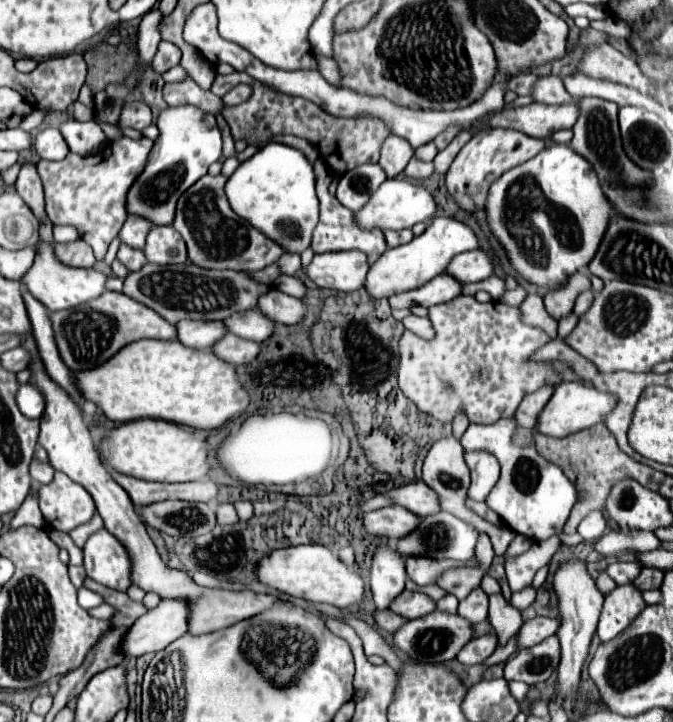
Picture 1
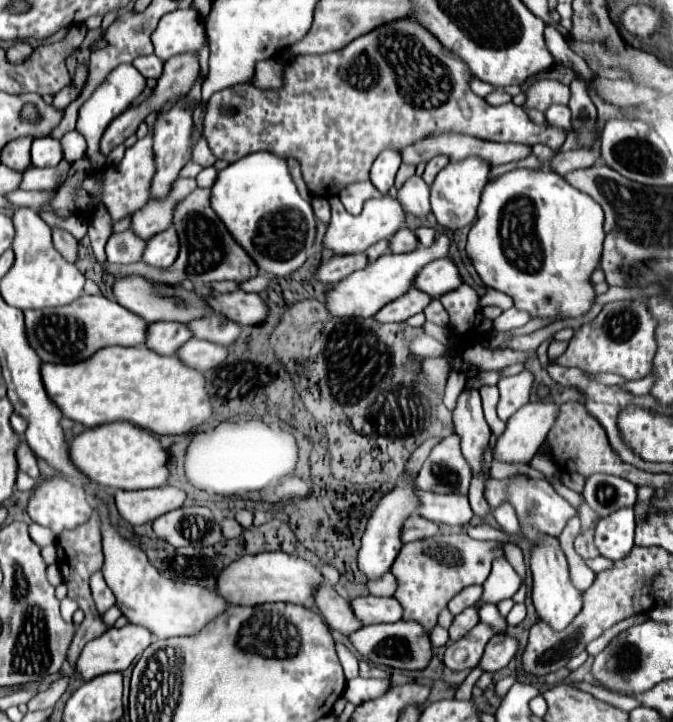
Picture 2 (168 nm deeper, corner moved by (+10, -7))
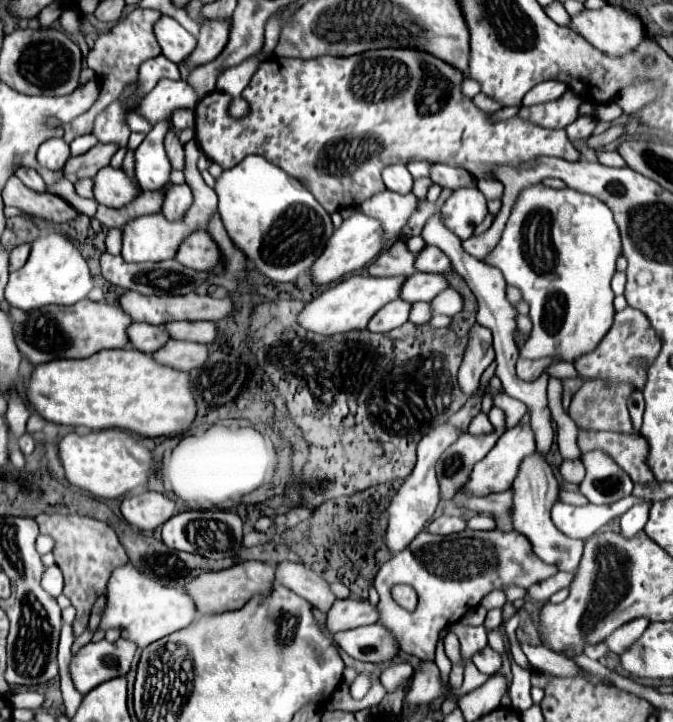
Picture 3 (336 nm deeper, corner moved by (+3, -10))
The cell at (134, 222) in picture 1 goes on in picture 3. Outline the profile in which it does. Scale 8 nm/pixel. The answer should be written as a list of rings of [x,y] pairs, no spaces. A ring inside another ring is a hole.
[[[171,184],[163,204],[163,214],[171,220],[179,220],[189,210],[191,202],[193,202],[193,194],[187,184],[181,184],[181,186]]]

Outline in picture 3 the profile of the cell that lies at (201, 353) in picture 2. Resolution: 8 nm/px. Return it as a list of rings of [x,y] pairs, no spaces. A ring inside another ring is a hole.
[[[169,340],[165,342],[159,350],[155,350],[153,360],[157,364],[189,372],[193,368],[203,366],[207,358],[207,346],[199,342],[179,342],[179,340]]]

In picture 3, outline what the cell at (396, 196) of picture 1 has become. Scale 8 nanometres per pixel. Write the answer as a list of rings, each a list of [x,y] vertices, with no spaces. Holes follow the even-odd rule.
[[[359,210],[343,220],[343,224],[331,234],[331,238],[327,240],[325,250],[321,252],[321,256],[315,260],[315,264],[309,268],[309,276],[313,284],[331,284],[339,278],[343,278],[345,274],[351,274],[363,266],[367,266],[383,248],[383,230],[379,226],[379,222],[375,222],[373,218],[367,218],[365,214],[361,214]]]

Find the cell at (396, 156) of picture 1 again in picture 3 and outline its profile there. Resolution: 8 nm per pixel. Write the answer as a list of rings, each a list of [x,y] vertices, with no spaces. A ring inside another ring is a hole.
[[[393,164],[383,170],[383,182],[387,190],[399,192],[399,194],[409,194],[413,188],[413,176],[403,164]]]

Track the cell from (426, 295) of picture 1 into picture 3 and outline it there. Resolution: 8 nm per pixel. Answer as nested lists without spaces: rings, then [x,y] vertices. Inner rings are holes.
[[[391,300],[387,306],[383,306],[367,324],[369,332],[389,332],[409,320],[409,308],[411,304],[403,300]]]

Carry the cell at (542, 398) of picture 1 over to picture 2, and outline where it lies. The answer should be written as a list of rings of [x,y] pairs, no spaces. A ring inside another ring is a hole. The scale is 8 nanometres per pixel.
[[[524,369],[518,375],[504,377],[498,383],[498,389],[500,389],[498,417],[502,421],[508,421],[522,405],[526,405],[530,401],[534,387],[536,387],[536,379],[528,369]]]

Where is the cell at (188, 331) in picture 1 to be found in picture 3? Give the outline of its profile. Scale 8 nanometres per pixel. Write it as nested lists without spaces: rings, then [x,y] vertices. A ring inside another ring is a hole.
[[[139,322],[127,326],[127,336],[129,336],[129,344],[145,354],[153,354],[155,350],[159,350],[159,346],[163,346],[163,342],[169,340],[165,326],[139,324]]]

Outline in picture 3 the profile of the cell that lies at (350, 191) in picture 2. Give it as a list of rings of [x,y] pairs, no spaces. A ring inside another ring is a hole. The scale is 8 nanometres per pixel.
[[[385,190],[385,192],[369,198],[367,202],[363,202],[359,206],[359,210],[365,216],[381,222],[383,240],[389,242],[389,240],[395,240],[401,236],[403,226],[409,222],[411,214],[417,210],[417,206],[419,206],[419,200],[415,194],[401,196],[397,192]]]

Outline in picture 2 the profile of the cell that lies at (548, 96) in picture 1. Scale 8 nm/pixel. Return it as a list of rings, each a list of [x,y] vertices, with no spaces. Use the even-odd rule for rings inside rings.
[[[550,105],[546,111],[546,121],[556,127],[564,127],[570,131],[570,111],[566,105]]]

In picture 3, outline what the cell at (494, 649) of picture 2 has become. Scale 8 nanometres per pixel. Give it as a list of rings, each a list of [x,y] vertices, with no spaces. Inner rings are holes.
[[[485,646],[481,652],[477,652],[473,656],[473,664],[479,668],[479,672],[483,672],[487,676],[491,676],[491,674],[495,674],[495,672],[501,670],[501,660],[503,660],[501,654],[497,654],[495,650],[491,650],[489,646]]]

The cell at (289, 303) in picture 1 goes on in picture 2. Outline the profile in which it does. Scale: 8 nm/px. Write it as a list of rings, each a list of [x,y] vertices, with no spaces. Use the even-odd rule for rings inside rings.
[[[234,291],[212,297],[212,307],[216,313],[226,315],[228,319],[240,325],[260,325],[268,317],[268,305],[258,293]]]

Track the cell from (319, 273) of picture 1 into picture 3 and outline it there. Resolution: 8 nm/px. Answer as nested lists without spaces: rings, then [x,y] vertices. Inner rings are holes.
[[[397,240],[389,250],[381,252],[379,258],[367,268],[369,276],[411,276],[415,272],[415,256],[409,252],[403,240]]]

